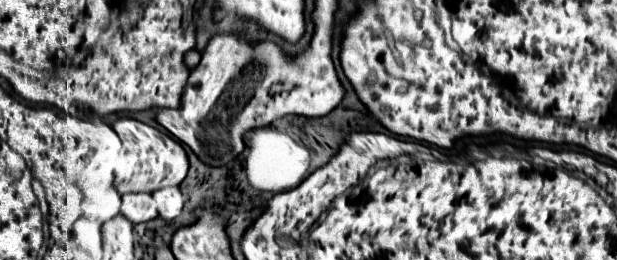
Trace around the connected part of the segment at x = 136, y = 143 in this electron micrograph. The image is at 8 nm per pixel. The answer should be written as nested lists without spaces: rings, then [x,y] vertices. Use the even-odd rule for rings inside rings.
[[[118,118],[112,124],[114,132],[118,134],[118,138],[122,140],[122,156],[118,162],[118,170],[116,170],[116,178],[114,178],[114,188],[118,190],[118,194],[128,194],[128,192],[154,192],[160,190],[164,186],[172,186],[172,184],[180,184],[186,174],[188,174],[188,158],[184,148],[170,138],[168,134],[142,124],[134,118]]]

